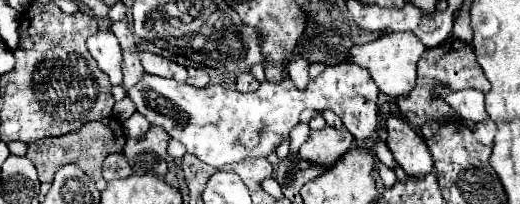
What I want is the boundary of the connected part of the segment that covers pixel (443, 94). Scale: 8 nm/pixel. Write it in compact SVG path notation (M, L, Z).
M445 85L435 87L435 97L443 99L451 109L455 109L461 117L467 117L473 123L481 123L489 119L485 111L485 95L475 89L463 89L463 91L451 91Z

